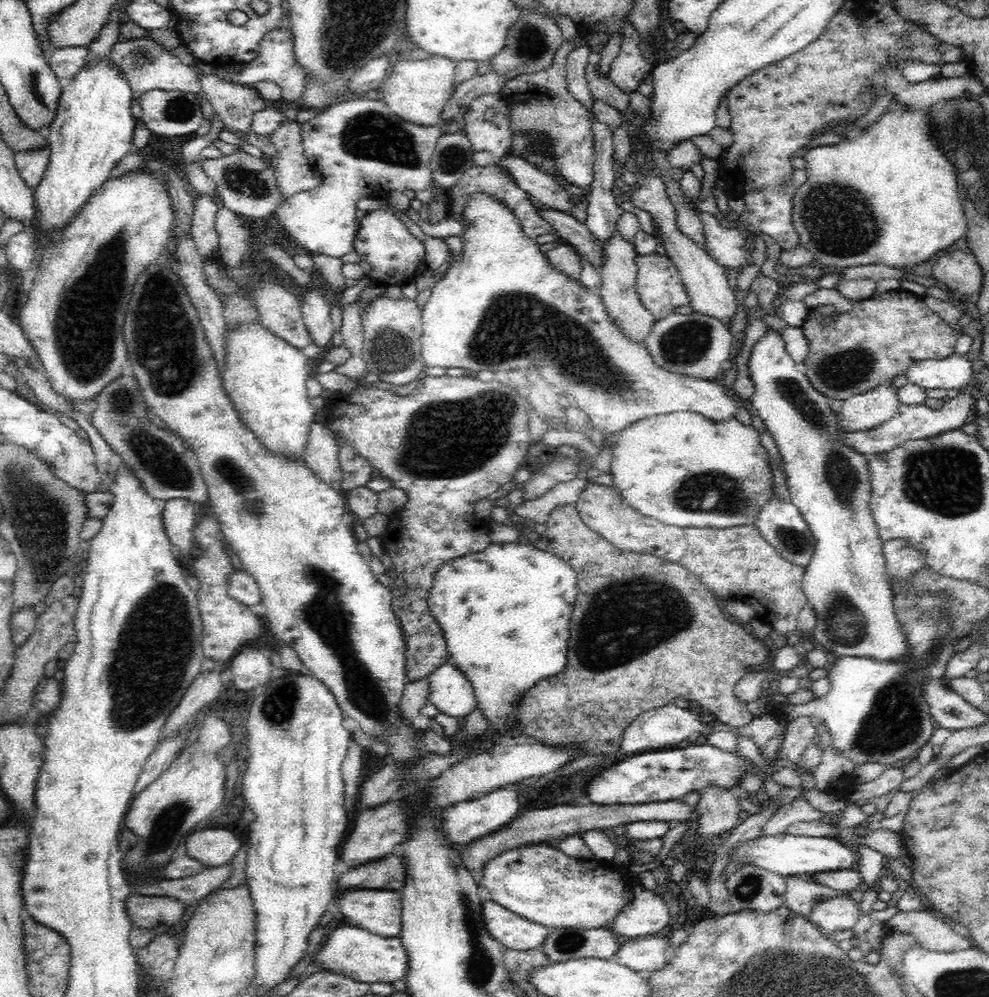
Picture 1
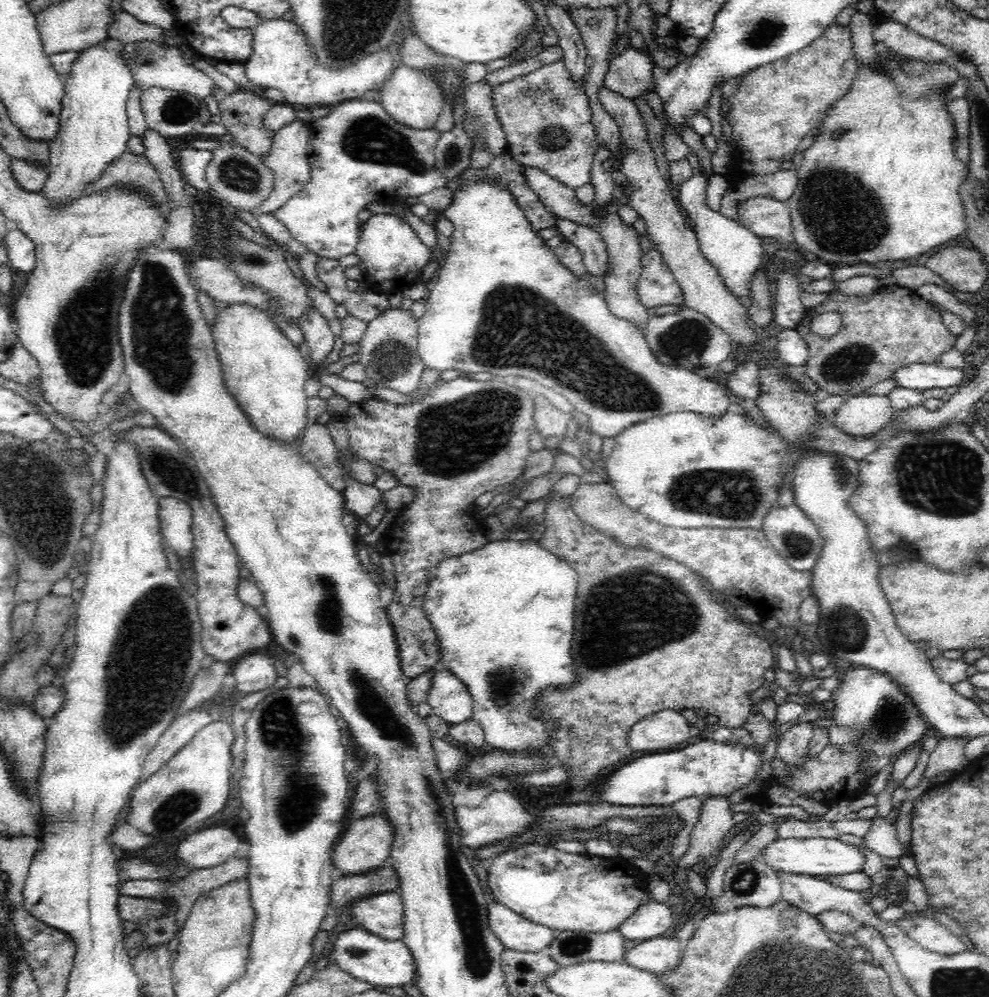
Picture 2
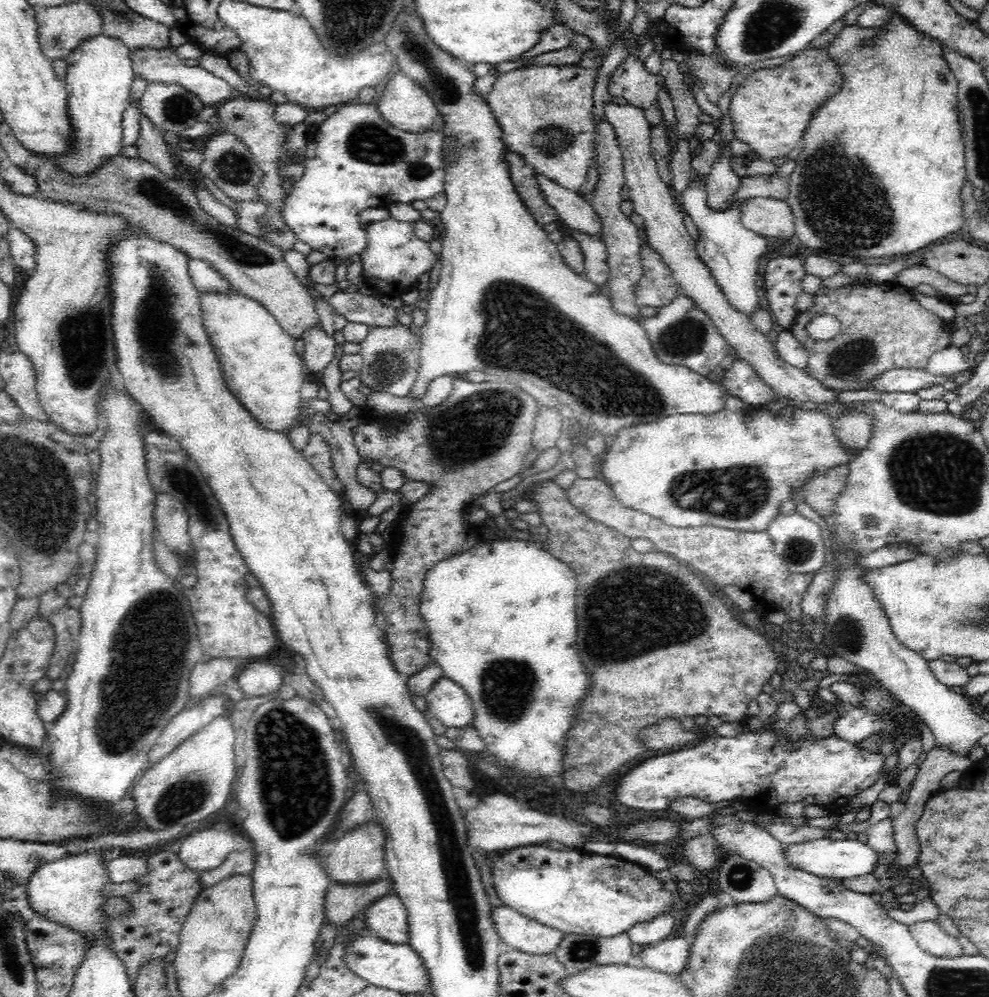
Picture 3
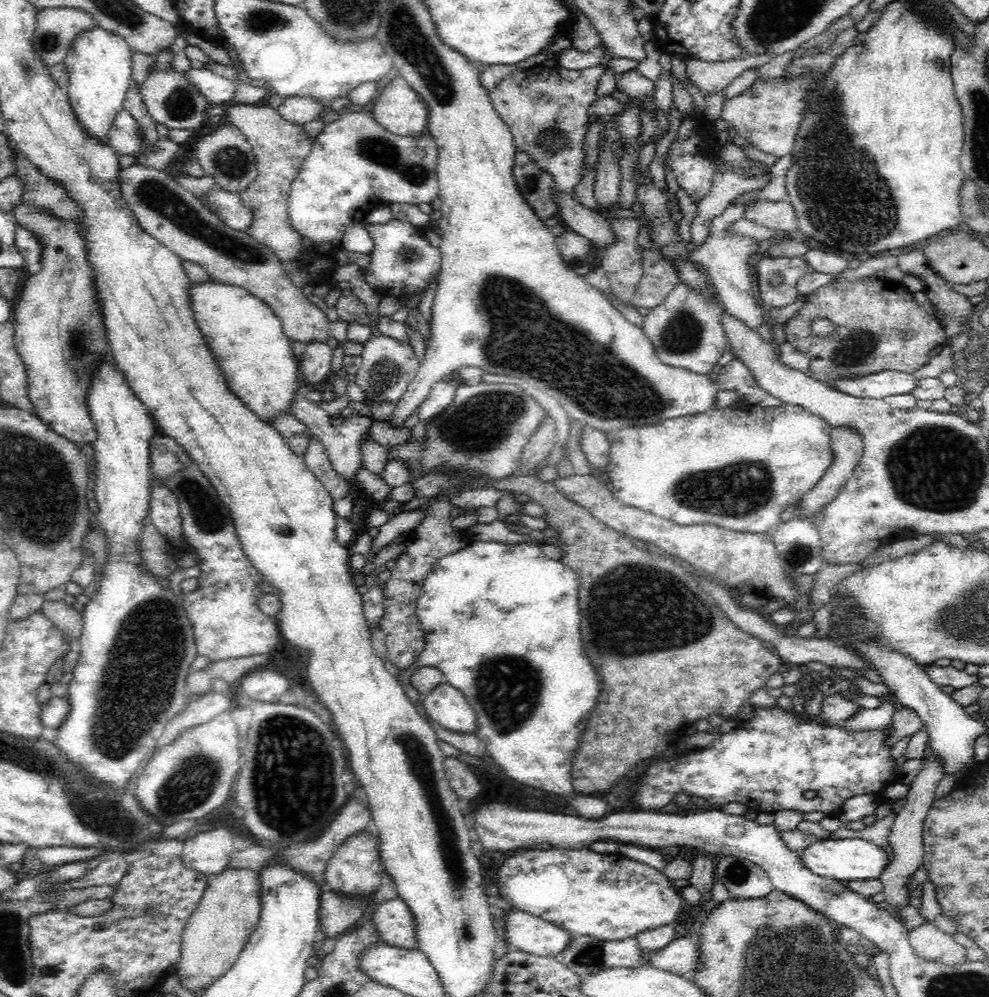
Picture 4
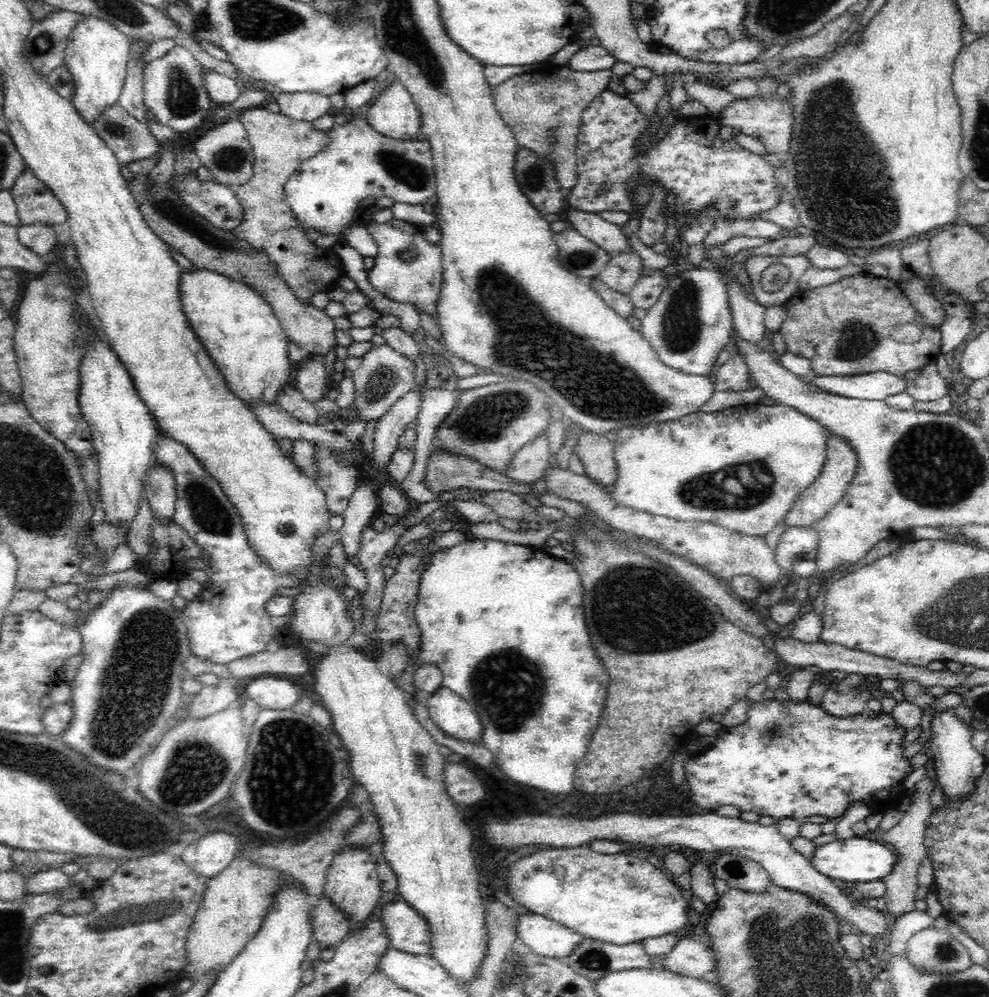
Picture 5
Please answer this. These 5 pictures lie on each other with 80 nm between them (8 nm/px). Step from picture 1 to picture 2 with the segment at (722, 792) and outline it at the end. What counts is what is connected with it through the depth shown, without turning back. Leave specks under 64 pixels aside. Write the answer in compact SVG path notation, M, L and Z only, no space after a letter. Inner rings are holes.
M718 796L718 797L703 797L703 806L698 814L698 821L694 826L691 833L691 840L687 851L683 854L681 860L675 863L674 868L685 869L693 867L698 863L702 865L700 860L702 858L708 858L712 854L716 854L718 845L723 842L725 836L730 833L730 830L735 827L734 814L738 807L732 805L729 800L729 796Z

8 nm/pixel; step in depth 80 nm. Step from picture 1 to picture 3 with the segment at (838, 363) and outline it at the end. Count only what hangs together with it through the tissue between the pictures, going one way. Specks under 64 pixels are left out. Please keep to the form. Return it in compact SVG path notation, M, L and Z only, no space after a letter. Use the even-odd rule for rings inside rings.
M873 283L870 288L852 288L844 286L836 289L817 291L816 304L801 312L791 328L794 339L808 351L809 360L804 368L806 374L816 379L822 386L836 392L868 388L871 380L884 372L901 368L926 368L930 358L949 348L952 343L950 326L932 312L923 308L908 288L892 283ZM822 314L836 316L841 323L841 332L828 341L813 340L807 332L812 318Z

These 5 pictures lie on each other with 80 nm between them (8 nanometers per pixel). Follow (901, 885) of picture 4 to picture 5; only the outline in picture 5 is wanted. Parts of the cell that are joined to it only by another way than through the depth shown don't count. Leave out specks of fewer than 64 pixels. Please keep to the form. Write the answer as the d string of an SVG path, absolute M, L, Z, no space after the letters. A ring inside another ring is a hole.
M931 769L924 779L921 779L915 786L915 790L910 794L910 806L907 810L902 811L902 818L895 824L895 826L884 832L880 842L886 841L898 852L892 870L882 878L885 886L885 912L893 920L906 912L915 910L916 891L918 890L918 881L916 880L918 874L918 867L922 864L922 859L926 857L925 847L925 831L926 820L929 818L932 810L934 810L931 803L931 795L937 785L937 776L934 775L934 770Z

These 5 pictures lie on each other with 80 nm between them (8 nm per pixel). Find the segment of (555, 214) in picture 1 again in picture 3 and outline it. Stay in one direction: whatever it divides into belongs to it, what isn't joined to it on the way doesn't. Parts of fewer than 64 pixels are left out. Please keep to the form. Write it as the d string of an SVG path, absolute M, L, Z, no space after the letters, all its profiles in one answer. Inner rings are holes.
M567 226L566 232L580 245L585 264L584 278L598 287L606 285L609 276L607 248L599 236L584 234Z

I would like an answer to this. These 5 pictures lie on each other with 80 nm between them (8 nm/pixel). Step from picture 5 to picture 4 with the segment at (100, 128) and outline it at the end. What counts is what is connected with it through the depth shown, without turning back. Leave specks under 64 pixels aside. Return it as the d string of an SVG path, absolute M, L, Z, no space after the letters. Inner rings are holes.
M126 109L116 115L109 132L109 144L117 154L133 154L137 157L142 152L140 127Z

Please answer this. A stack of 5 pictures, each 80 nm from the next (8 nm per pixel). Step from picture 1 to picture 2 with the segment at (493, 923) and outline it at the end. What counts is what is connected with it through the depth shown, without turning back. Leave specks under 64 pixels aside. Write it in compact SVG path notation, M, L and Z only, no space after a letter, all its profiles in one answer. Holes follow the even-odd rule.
M487 902L487 909L488 927L506 949L538 952L554 938L554 929L536 924L498 902Z

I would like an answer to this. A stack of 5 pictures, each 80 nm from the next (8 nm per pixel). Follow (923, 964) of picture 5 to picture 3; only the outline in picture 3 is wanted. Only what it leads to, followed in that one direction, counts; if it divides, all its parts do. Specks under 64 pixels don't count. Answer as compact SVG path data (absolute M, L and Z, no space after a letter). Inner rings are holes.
M924 920L908 926L918 946L934 956L950 958L962 954L958 939L946 933L936 921Z

